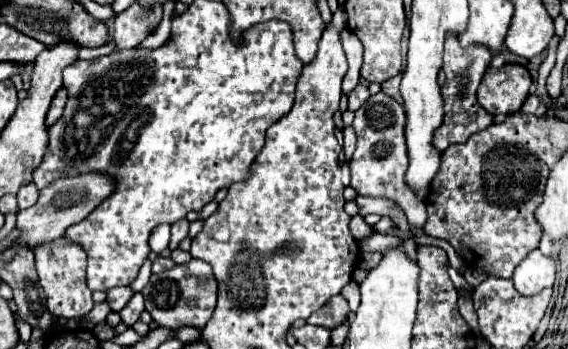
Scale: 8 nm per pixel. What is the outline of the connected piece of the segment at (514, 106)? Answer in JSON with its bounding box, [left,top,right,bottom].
[477,63,533,115]

